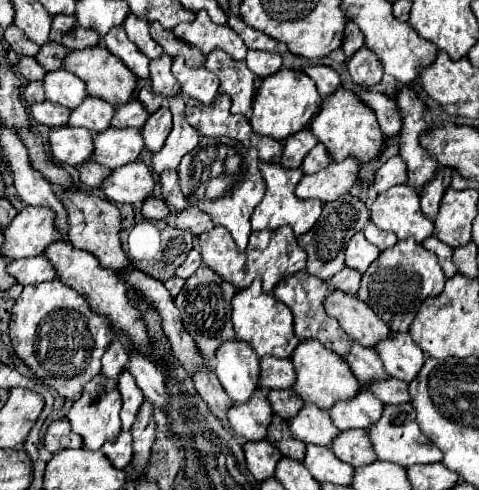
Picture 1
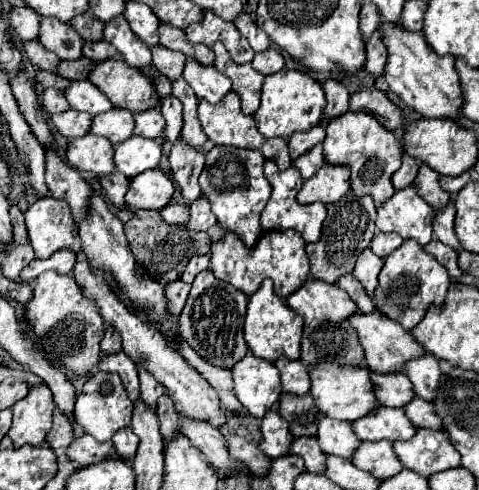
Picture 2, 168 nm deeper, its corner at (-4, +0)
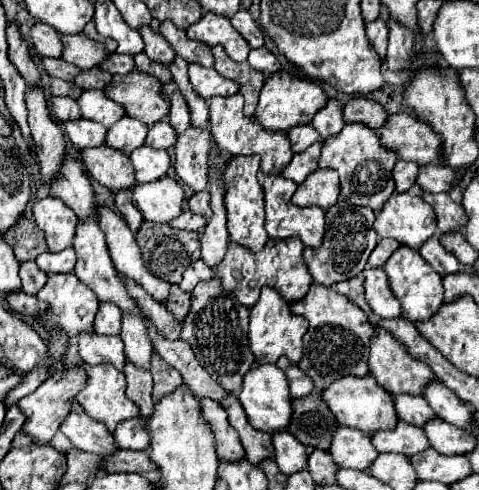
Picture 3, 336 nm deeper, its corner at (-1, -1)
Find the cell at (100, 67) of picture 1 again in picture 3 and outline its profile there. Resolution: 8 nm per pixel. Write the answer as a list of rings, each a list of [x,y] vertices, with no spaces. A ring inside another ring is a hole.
[[[130,71],[126,75],[116,75],[112,83],[106,85],[106,95],[116,87],[116,103],[120,103],[128,117],[134,117],[146,125],[160,121],[168,113],[168,97],[162,91],[162,83],[152,75],[140,71]]]

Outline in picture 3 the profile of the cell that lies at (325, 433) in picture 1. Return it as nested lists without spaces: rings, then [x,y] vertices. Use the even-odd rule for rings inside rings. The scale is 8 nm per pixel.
[[[338,425],[328,453],[332,455],[336,465],[360,471],[364,471],[378,455],[378,451],[370,443],[368,433],[344,425]]]

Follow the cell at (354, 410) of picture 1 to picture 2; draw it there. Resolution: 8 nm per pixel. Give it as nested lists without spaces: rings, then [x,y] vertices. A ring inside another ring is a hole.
[[[381,406],[375,414],[355,420],[351,426],[361,440],[371,440],[371,442],[377,440],[397,442],[397,440],[411,440],[415,436],[415,426],[403,414],[401,408],[395,410]]]

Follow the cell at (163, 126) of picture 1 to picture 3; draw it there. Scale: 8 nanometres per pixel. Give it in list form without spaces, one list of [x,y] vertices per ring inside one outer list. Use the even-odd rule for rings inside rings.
[[[170,87],[170,113],[168,113],[168,123],[174,127],[176,133],[182,133],[184,129],[190,127],[190,119],[188,119],[188,105],[184,103],[184,97],[180,95],[180,91],[176,91],[176,87]]]

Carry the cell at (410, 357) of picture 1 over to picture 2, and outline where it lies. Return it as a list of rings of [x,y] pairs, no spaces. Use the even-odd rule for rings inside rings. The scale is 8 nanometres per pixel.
[[[425,354],[423,358],[407,362],[403,372],[413,382],[415,394],[419,394],[421,398],[427,398],[427,402],[433,402],[443,376],[439,370],[439,360],[431,354]]]

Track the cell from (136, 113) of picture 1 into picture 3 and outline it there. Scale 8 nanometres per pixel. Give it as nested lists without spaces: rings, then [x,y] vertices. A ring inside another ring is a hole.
[[[158,121],[148,127],[146,135],[146,145],[156,147],[156,149],[168,149],[176,143],[176,131],[170,127],[168,121]]]

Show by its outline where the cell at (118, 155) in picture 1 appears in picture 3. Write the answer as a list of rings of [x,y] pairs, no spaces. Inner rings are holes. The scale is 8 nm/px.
[[[142,145],[132,153],[128,153],[128,159],[134,165],[134,177],[138,183],[164,177],[170,165],[170,157],[166,151],[148,145]]]

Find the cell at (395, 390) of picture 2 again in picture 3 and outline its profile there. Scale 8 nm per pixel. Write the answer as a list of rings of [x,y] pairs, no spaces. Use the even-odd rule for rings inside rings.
[[[394,395],[394,409],[400,419],[416,427],[422,427],[424,419],[428,419],[428,415],[434,415],[422,395]]]

